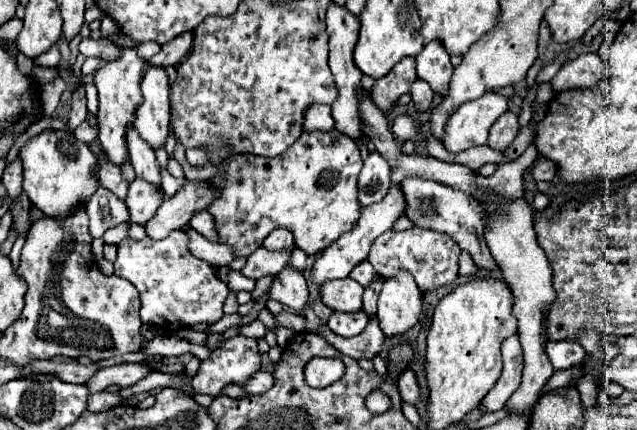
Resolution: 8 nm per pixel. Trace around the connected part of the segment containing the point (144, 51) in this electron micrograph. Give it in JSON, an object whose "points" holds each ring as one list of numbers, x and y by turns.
{"points":[[149,41,149,43,141,43,141,45,137,45,137,47,135,47,135,51,139,53,139,57,143,57,145,61,147,61,151,55,155,55,159,49,161,49,161,47,159,47,155,41]]}

